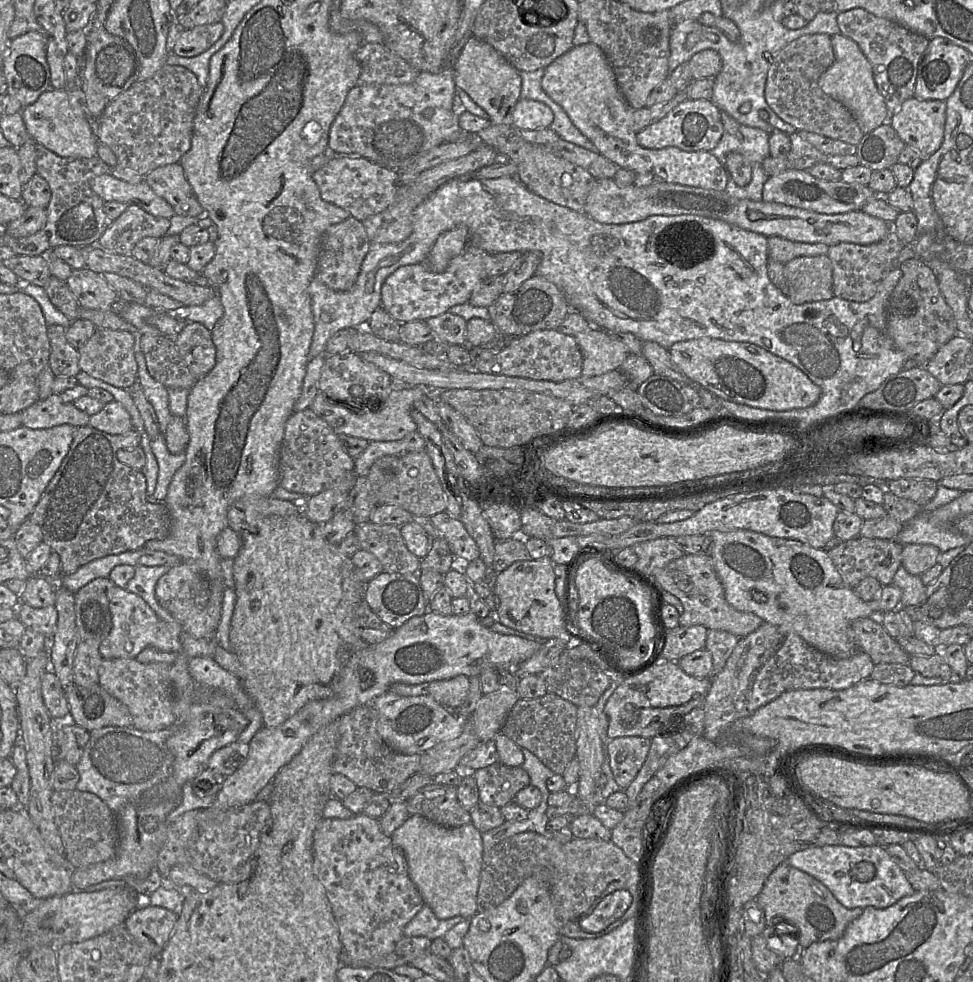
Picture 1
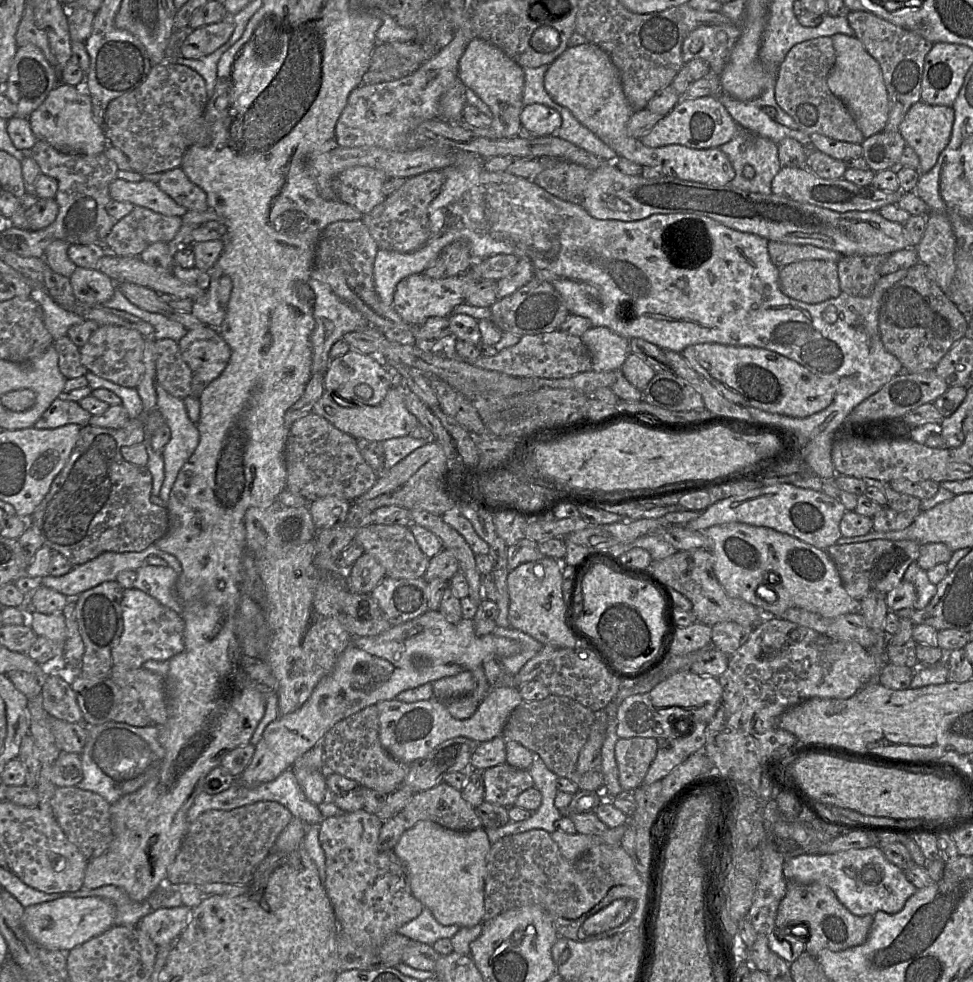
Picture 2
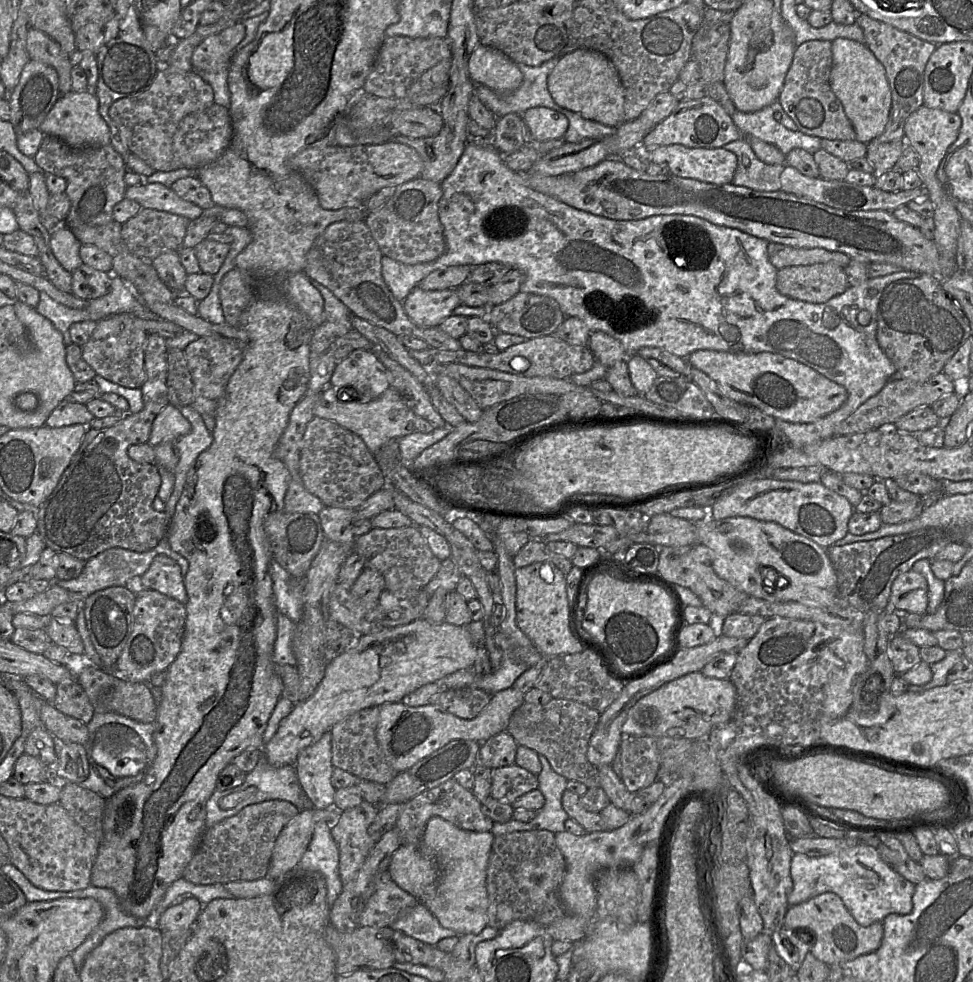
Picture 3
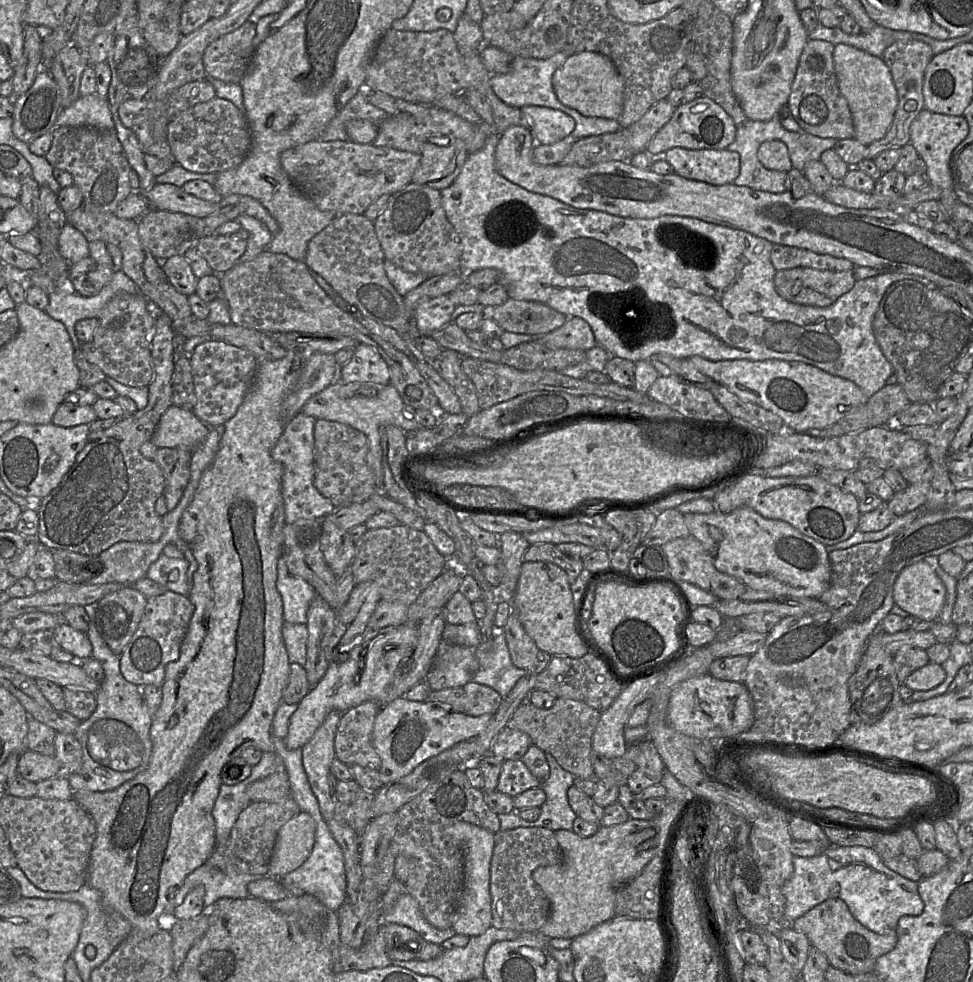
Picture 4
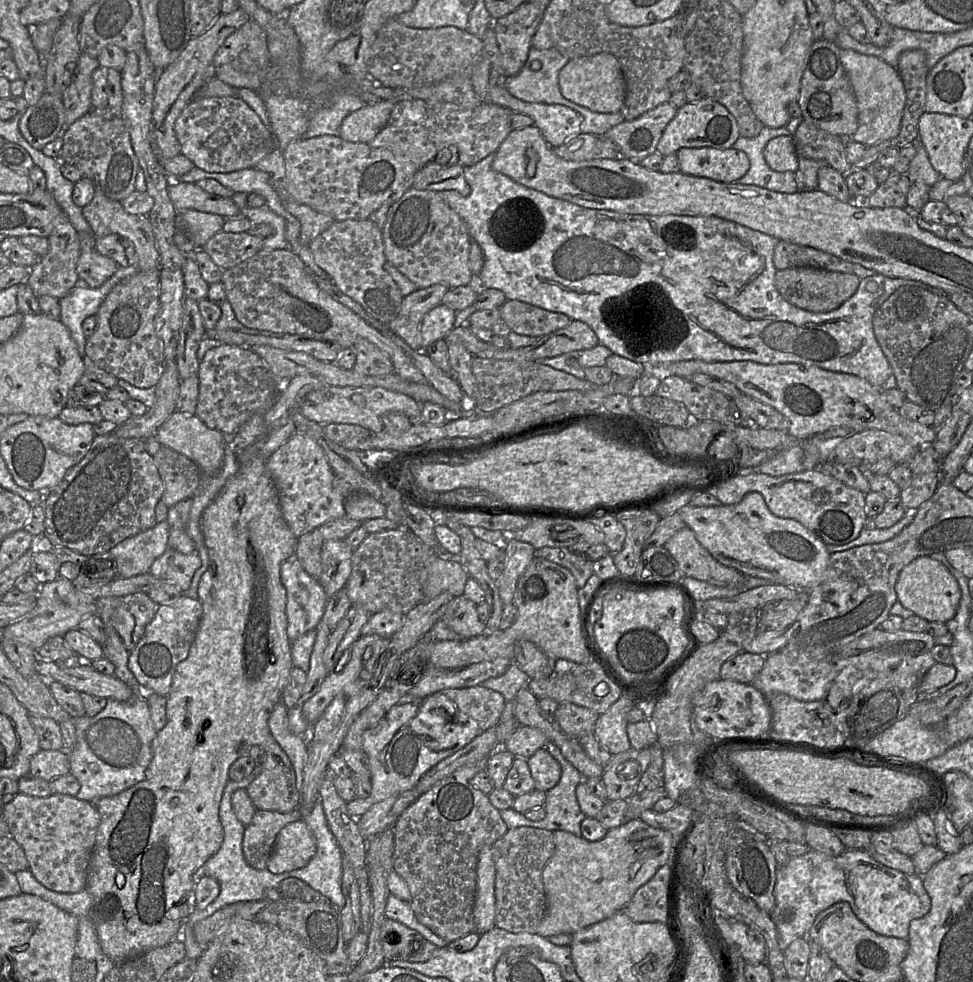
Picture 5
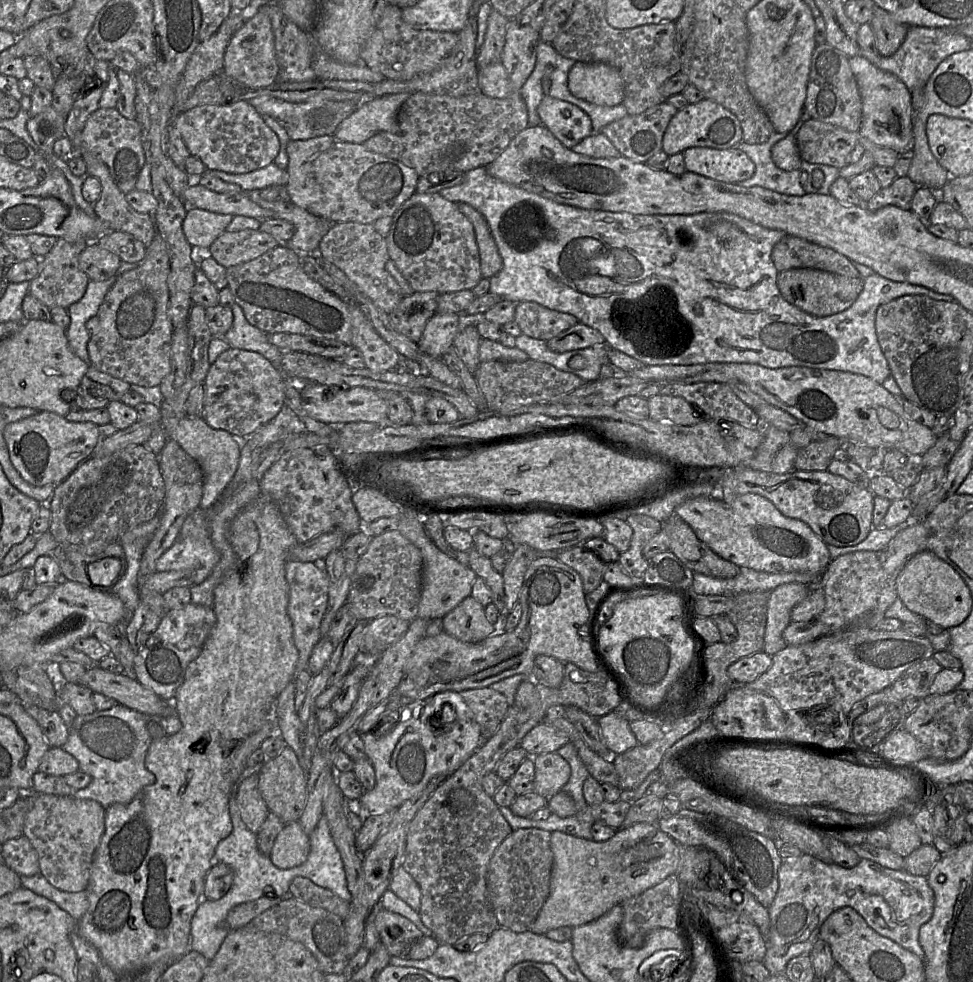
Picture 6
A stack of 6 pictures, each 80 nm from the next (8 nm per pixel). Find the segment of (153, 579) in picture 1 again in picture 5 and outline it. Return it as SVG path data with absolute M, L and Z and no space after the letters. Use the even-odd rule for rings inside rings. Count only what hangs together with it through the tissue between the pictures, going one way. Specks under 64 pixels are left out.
M167 547L165 552L153 561L149 572L159 580L176 585L185 593L191 585L194 573L201 565L198 552L183 554Z

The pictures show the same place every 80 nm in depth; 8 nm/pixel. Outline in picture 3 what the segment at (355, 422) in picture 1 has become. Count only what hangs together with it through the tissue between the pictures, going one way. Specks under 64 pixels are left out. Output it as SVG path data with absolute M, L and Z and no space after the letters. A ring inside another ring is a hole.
M328 385L319 393L319 398L313 408L314 416L331 420L358 435L373 455L390 439L399 439L415 432L417 415L404 403L394 388L389 387L378 398L368 403L356 400L341 401L336 396L338 390L339 388Z

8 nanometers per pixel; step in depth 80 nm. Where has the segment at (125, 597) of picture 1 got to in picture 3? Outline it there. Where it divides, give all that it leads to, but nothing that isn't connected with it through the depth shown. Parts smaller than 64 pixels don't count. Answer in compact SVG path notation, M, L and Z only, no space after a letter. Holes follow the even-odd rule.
M155 590L136 595L132 630L116 661L116 677L136 683L148 683L154 674L165 672L181 649L186 622L186 606Z

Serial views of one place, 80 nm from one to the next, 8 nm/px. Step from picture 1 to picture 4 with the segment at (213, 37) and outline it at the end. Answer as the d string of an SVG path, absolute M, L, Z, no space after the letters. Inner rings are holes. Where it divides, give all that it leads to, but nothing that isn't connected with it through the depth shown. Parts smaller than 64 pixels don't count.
M246 21L238 29L209 44L203 54L207 75L226 83L239 84L254 52L255 35L255 23Z

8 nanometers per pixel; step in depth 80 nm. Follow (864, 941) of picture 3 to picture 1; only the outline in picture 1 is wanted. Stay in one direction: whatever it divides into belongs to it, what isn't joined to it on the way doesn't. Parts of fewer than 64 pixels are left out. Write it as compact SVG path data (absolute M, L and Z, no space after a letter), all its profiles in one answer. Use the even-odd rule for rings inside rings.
M786 860L768 876L757 896L757 902L764 911L766 926L782 930L792 926L796 929L798 954L815 942L839 939L847 926L858 918L864 909L844 907L825 885L788 865Z

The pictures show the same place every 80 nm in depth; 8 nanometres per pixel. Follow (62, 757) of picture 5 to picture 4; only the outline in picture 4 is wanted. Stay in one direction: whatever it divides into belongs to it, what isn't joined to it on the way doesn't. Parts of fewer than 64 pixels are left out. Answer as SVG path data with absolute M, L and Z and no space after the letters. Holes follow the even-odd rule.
M25 750L18 757L17 774L36 783L60 775L60 764L55 756Z

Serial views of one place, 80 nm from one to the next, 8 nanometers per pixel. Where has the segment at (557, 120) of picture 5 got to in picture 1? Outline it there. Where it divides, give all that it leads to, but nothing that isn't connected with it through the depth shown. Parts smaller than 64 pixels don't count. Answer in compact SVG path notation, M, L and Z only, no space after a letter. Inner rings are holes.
M520 98L515 104L512 125L519 130L549 128L553 122L552 110L543 102Z

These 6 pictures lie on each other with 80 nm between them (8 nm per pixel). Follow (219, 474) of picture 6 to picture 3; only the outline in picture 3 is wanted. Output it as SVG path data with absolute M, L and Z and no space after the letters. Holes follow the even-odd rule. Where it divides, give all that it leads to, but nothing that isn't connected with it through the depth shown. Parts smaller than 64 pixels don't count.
M169 403L154 419L148 443L154 447L162 442L176 441L190 430L190 422L178 407Z

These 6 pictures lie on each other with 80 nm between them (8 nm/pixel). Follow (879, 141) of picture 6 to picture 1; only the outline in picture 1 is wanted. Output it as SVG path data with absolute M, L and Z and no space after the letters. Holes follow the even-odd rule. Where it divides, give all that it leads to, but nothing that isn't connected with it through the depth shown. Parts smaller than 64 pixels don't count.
M841 33L831 36L834 63L820 76L821 90L841 102L855 117L863 134L869 133L888 122L889 112L885 100L875 84L871 64L852 39Z

